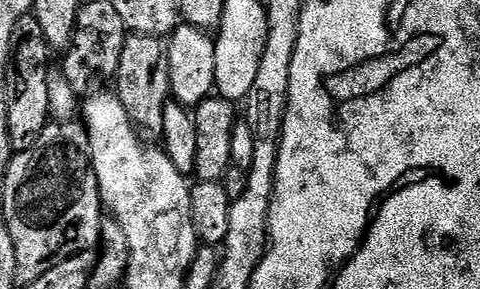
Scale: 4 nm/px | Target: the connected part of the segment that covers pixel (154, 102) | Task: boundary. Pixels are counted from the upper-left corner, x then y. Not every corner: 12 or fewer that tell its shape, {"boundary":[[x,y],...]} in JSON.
{"boundary":[[131,34],[113,79],[144,135],[171,98],[164,39]]}

